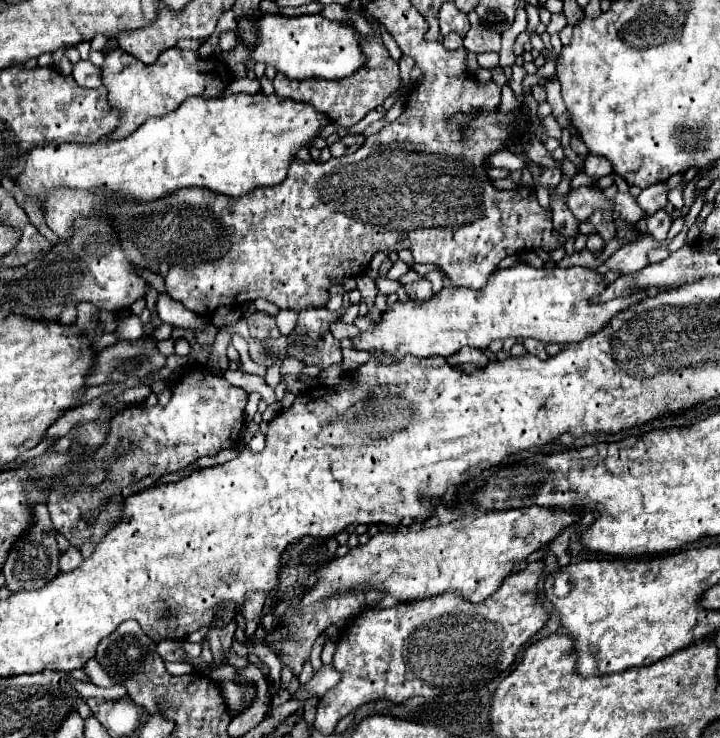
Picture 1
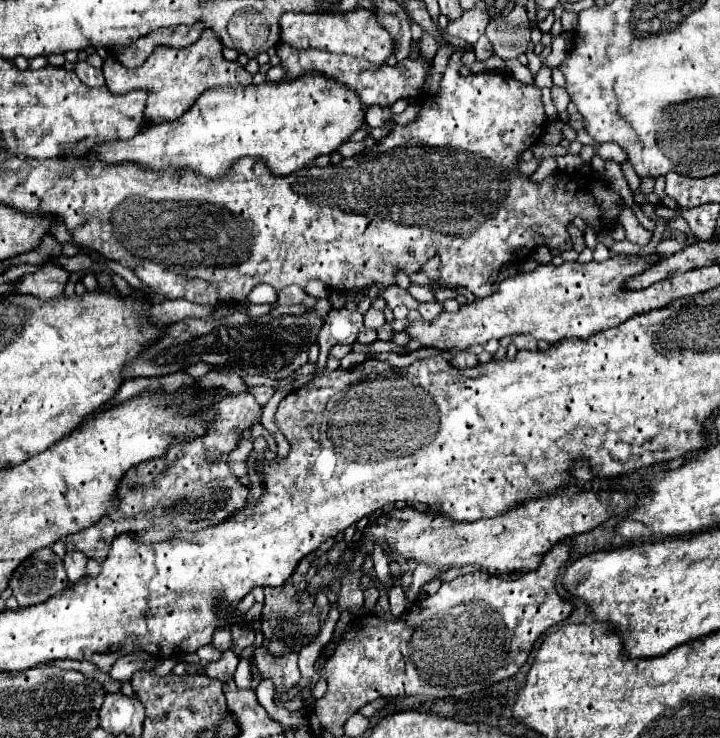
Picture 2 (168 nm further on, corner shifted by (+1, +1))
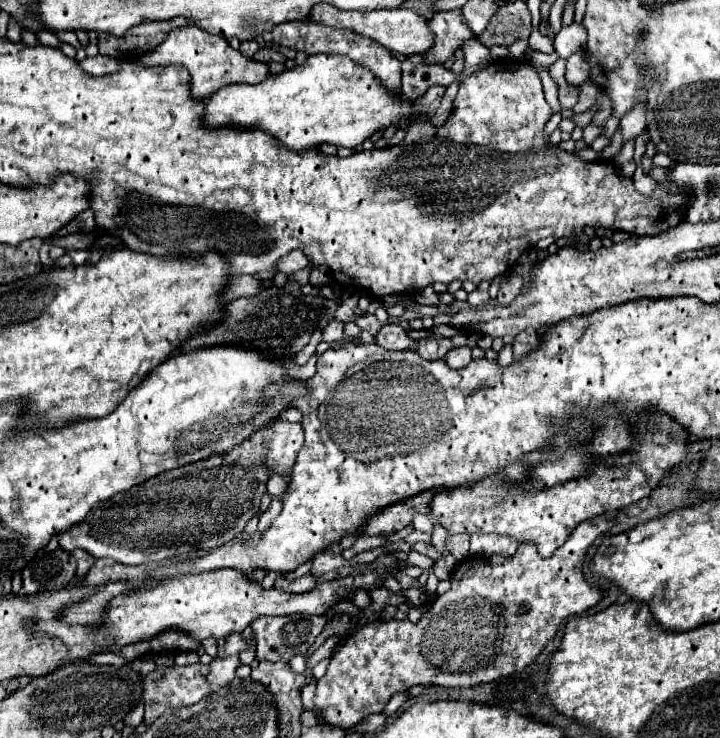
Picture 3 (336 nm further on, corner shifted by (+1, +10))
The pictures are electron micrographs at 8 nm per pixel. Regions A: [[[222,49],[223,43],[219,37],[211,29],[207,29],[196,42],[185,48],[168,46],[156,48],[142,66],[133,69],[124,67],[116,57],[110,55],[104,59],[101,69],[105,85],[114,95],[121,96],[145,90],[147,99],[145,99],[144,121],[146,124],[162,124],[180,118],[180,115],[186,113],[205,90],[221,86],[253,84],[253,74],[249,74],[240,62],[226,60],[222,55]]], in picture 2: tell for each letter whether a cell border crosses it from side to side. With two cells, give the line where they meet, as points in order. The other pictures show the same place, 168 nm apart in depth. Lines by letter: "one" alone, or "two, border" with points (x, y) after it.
A: one

